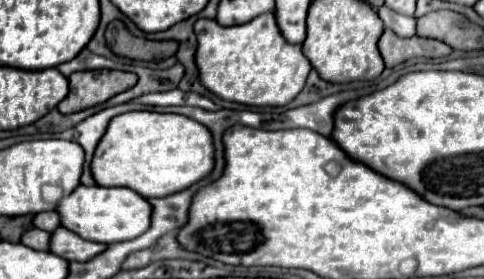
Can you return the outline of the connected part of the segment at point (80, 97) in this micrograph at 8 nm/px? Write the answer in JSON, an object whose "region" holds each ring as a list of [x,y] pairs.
{"region":[[[86,70],[68,76],[70,94],[58,104],[62,114],[78,112],[136,86],[136,74],[120,70]]]}

